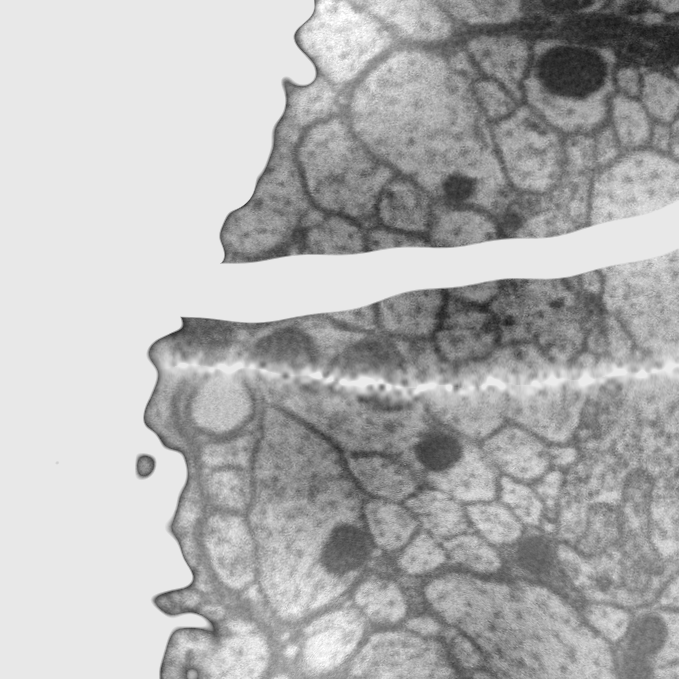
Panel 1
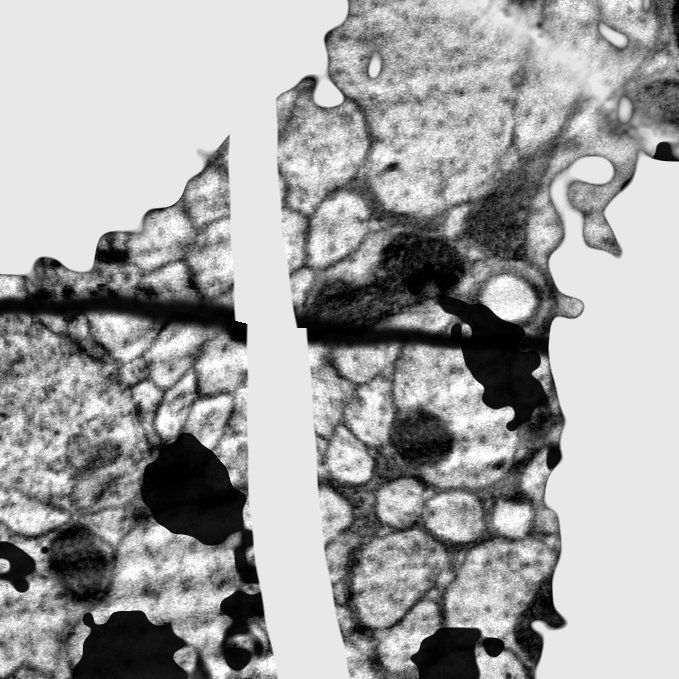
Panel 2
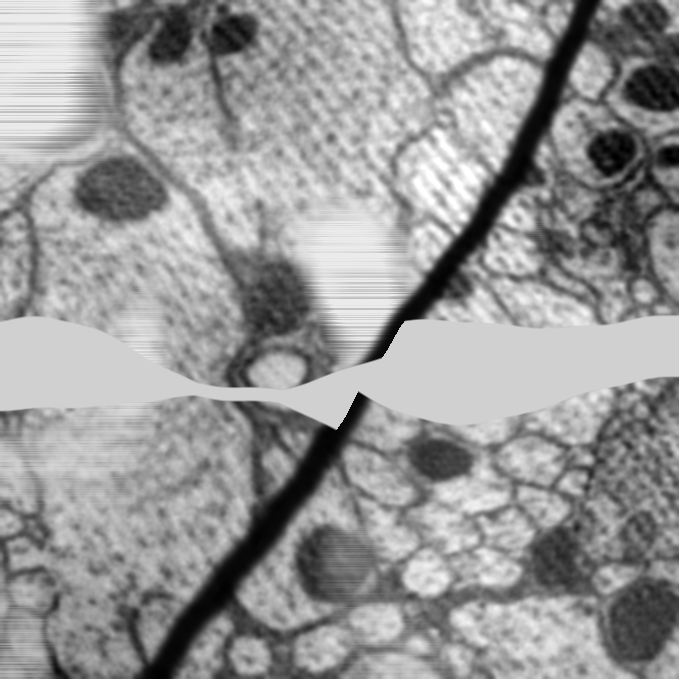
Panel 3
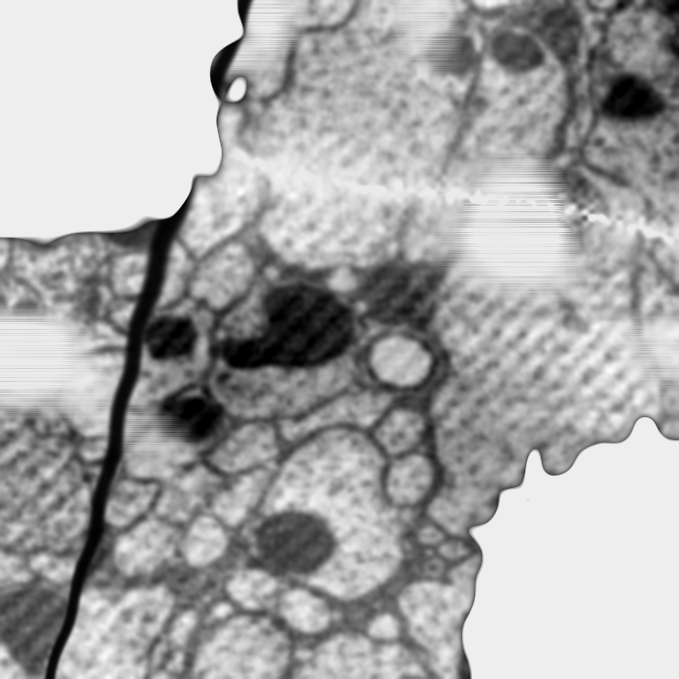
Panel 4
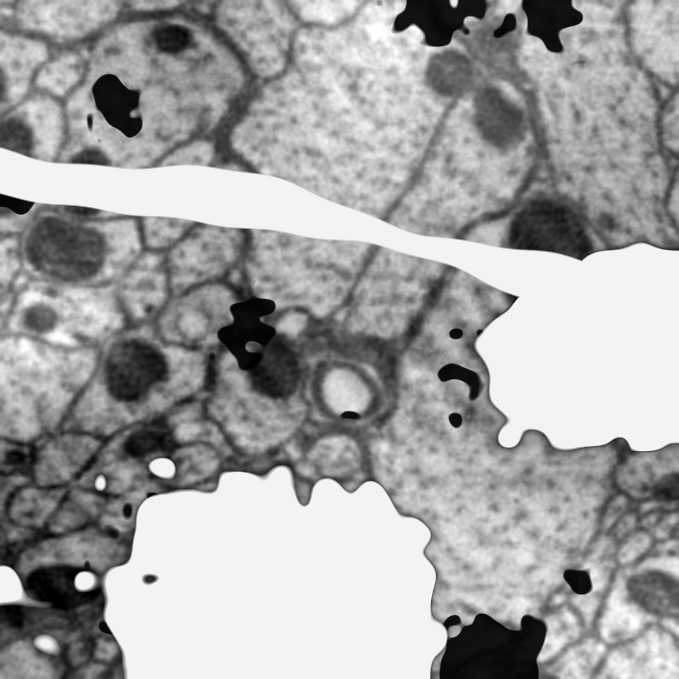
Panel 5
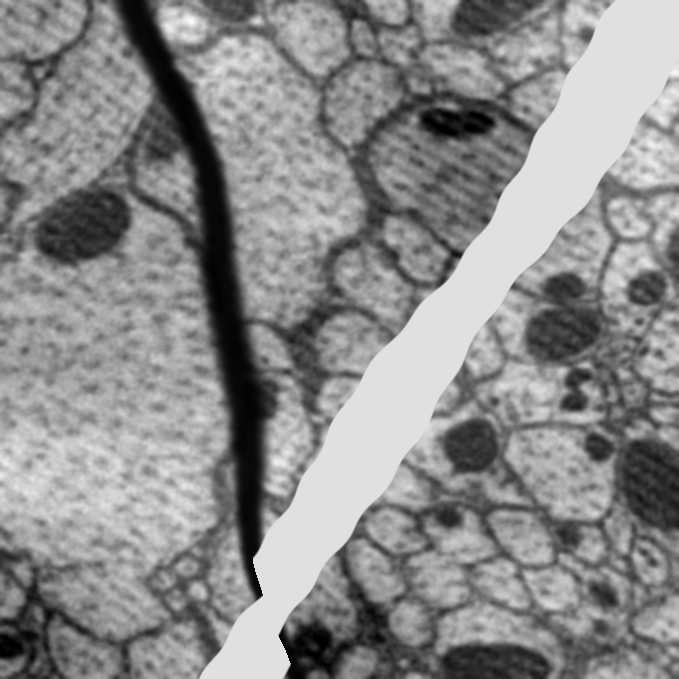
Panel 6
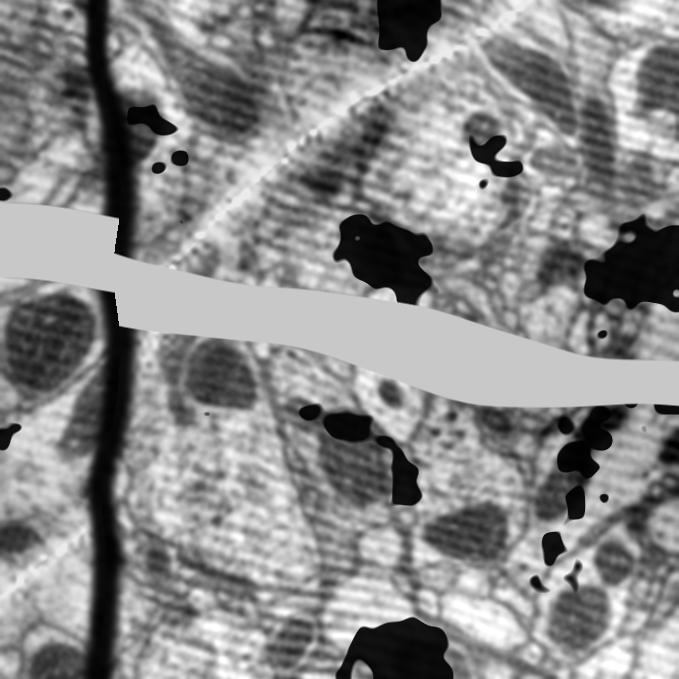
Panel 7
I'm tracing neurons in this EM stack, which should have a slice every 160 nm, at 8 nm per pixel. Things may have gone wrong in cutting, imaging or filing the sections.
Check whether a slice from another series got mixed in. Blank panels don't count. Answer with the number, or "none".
7

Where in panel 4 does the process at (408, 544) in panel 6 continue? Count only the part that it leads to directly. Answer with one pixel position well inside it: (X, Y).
(244, 449)

